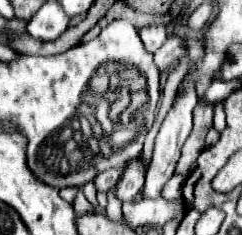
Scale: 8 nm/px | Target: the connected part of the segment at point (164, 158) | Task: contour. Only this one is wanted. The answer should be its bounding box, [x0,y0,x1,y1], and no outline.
[143,87,197,199]

